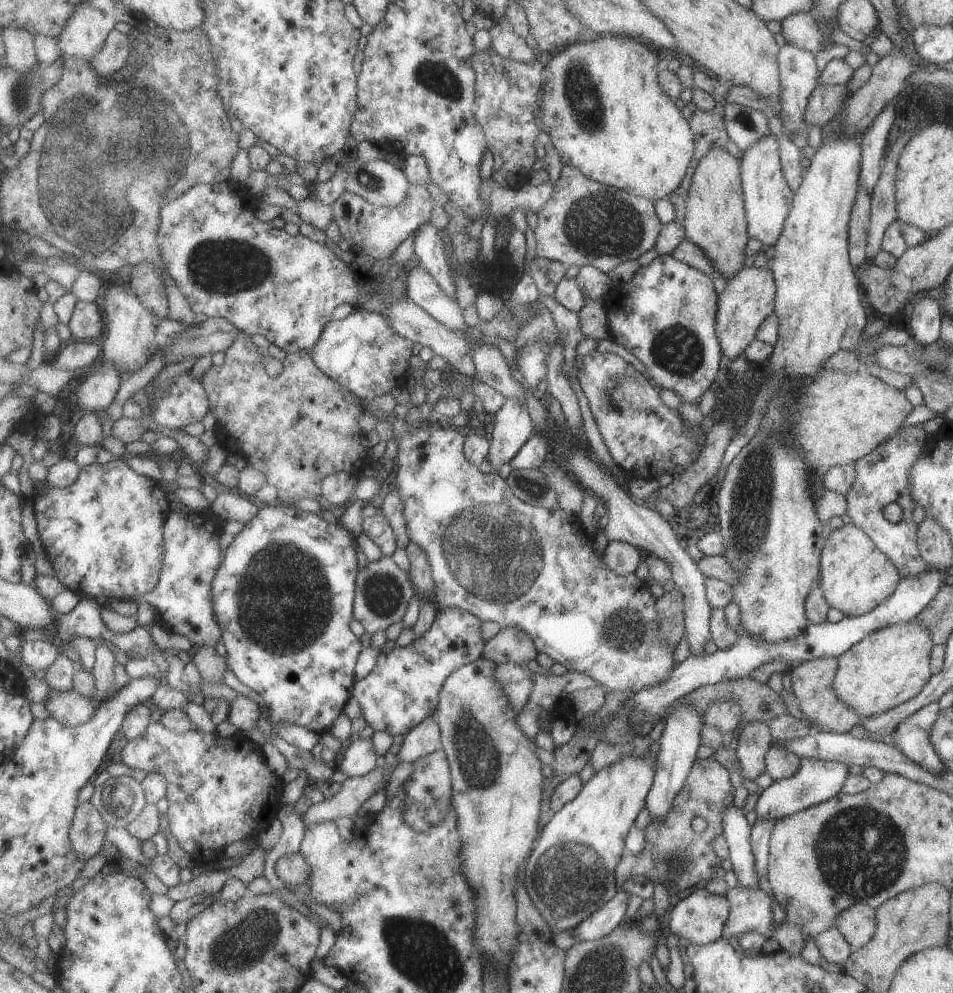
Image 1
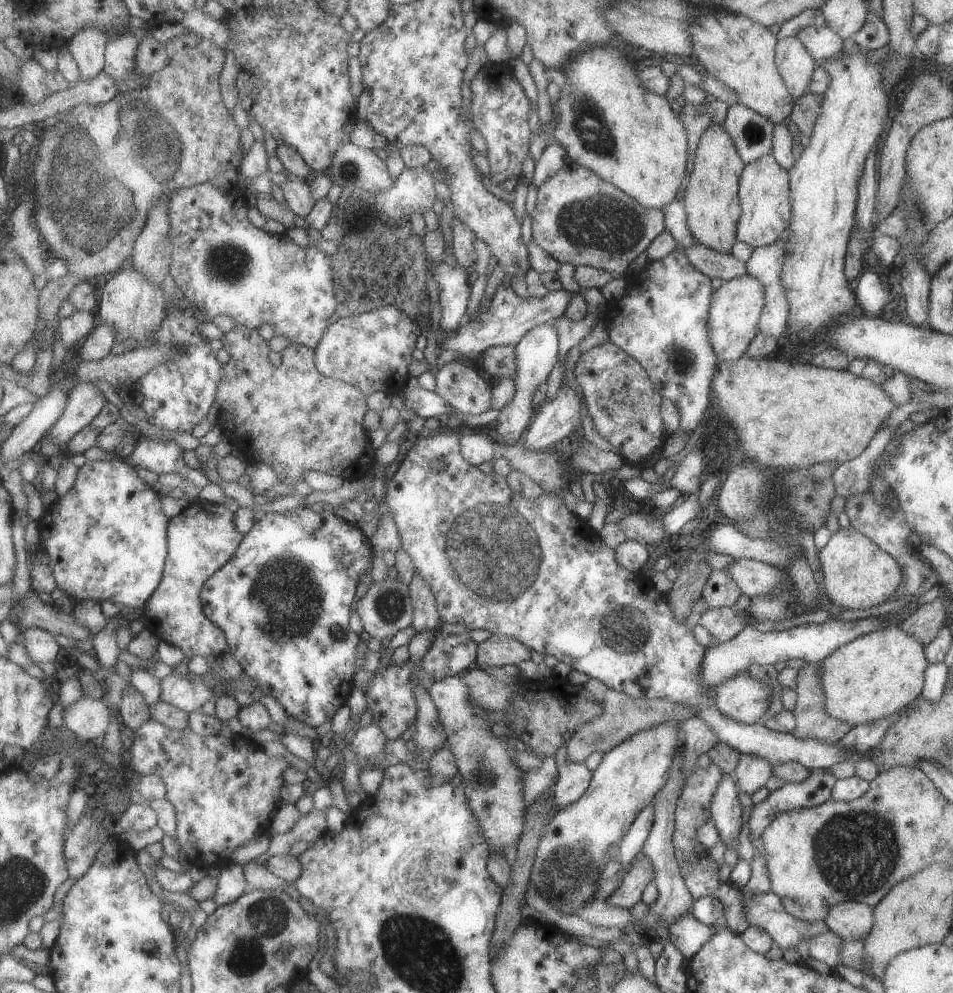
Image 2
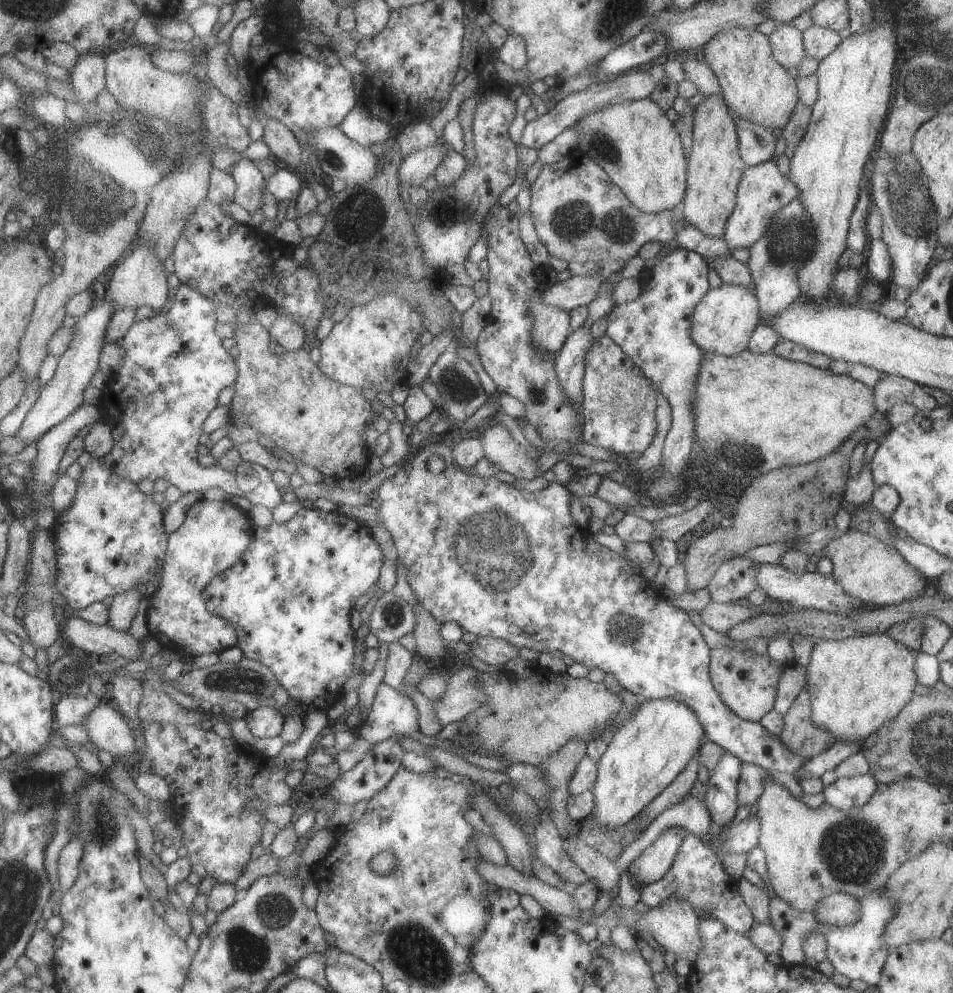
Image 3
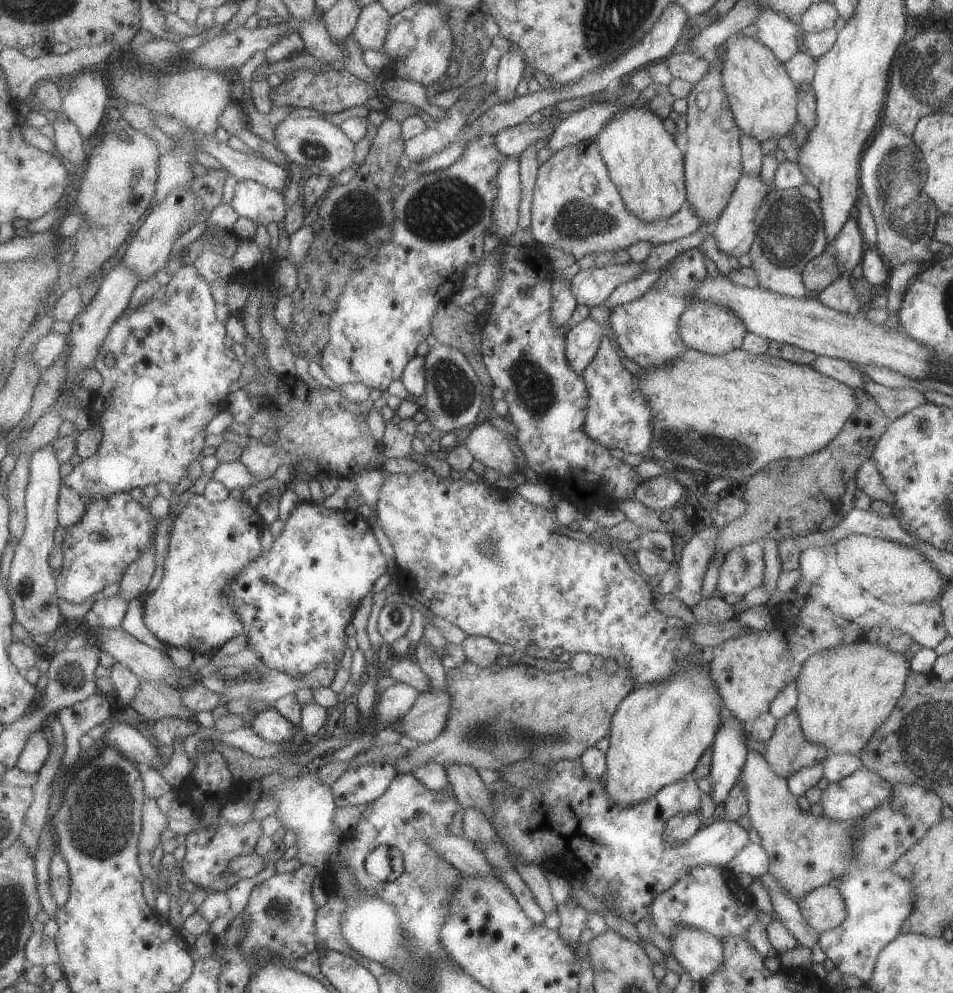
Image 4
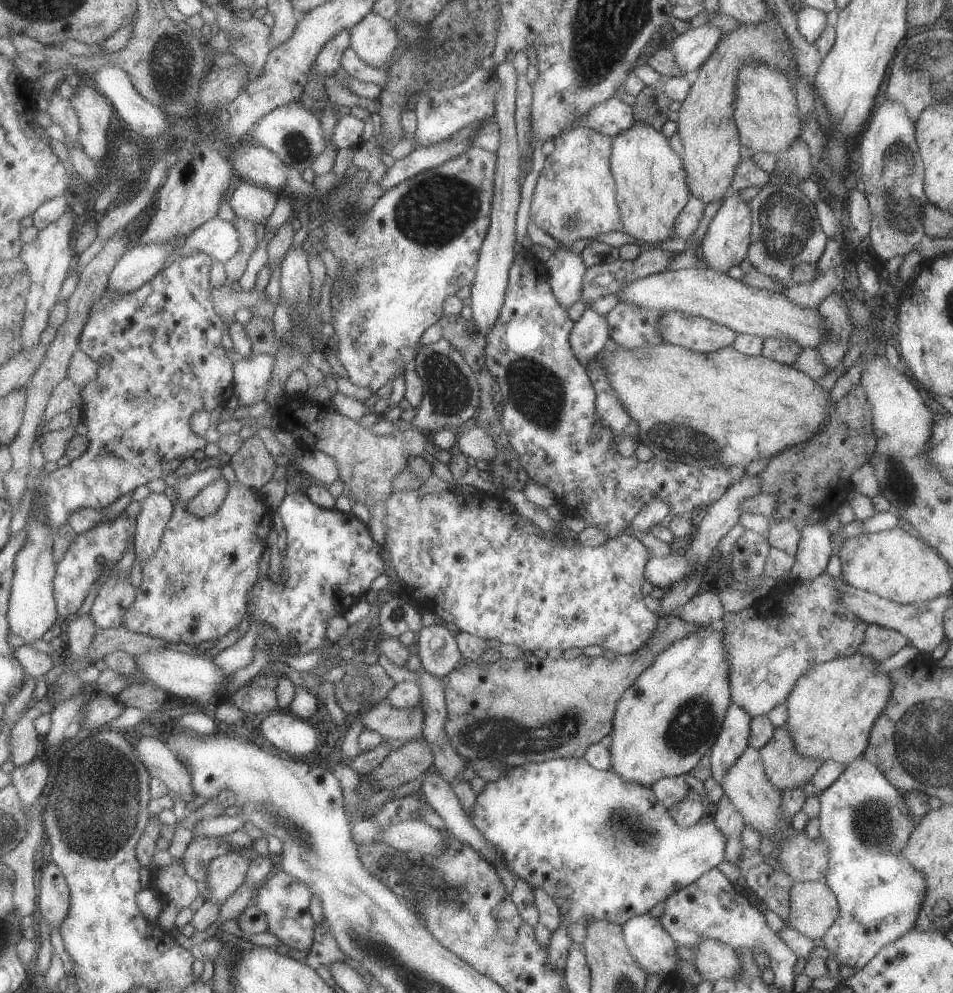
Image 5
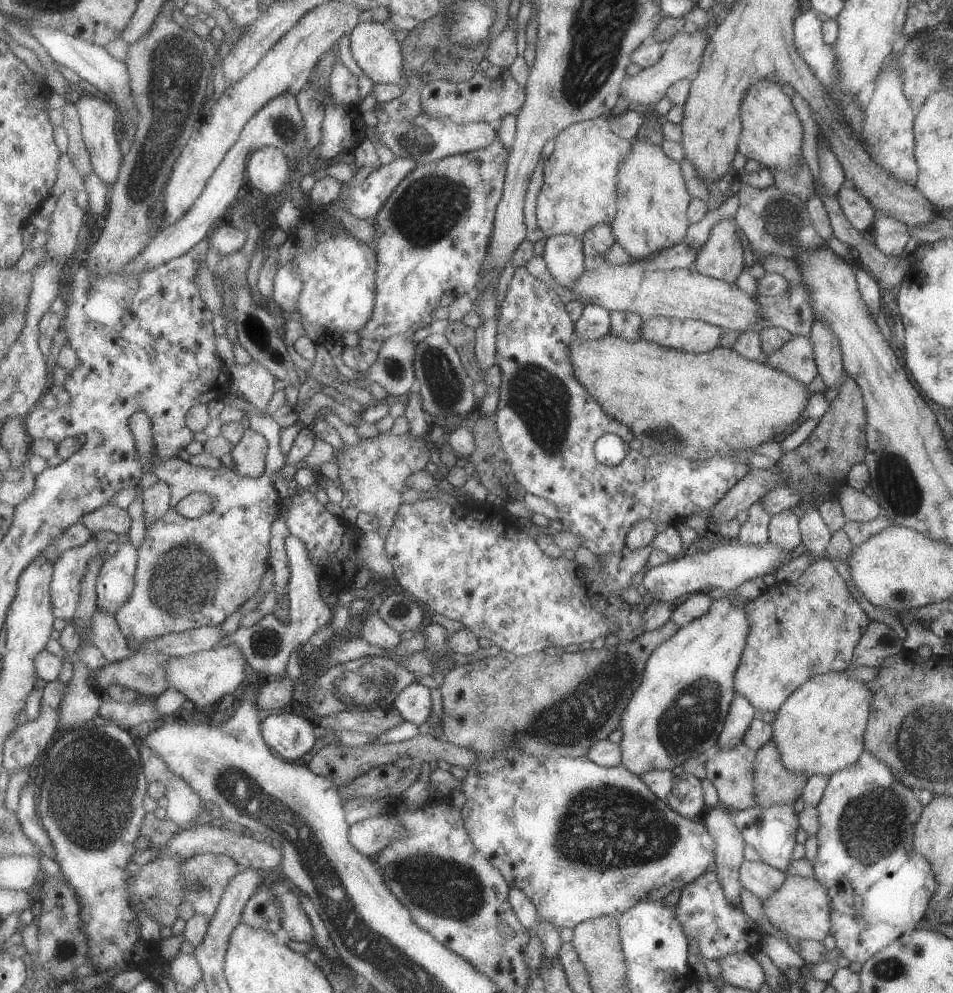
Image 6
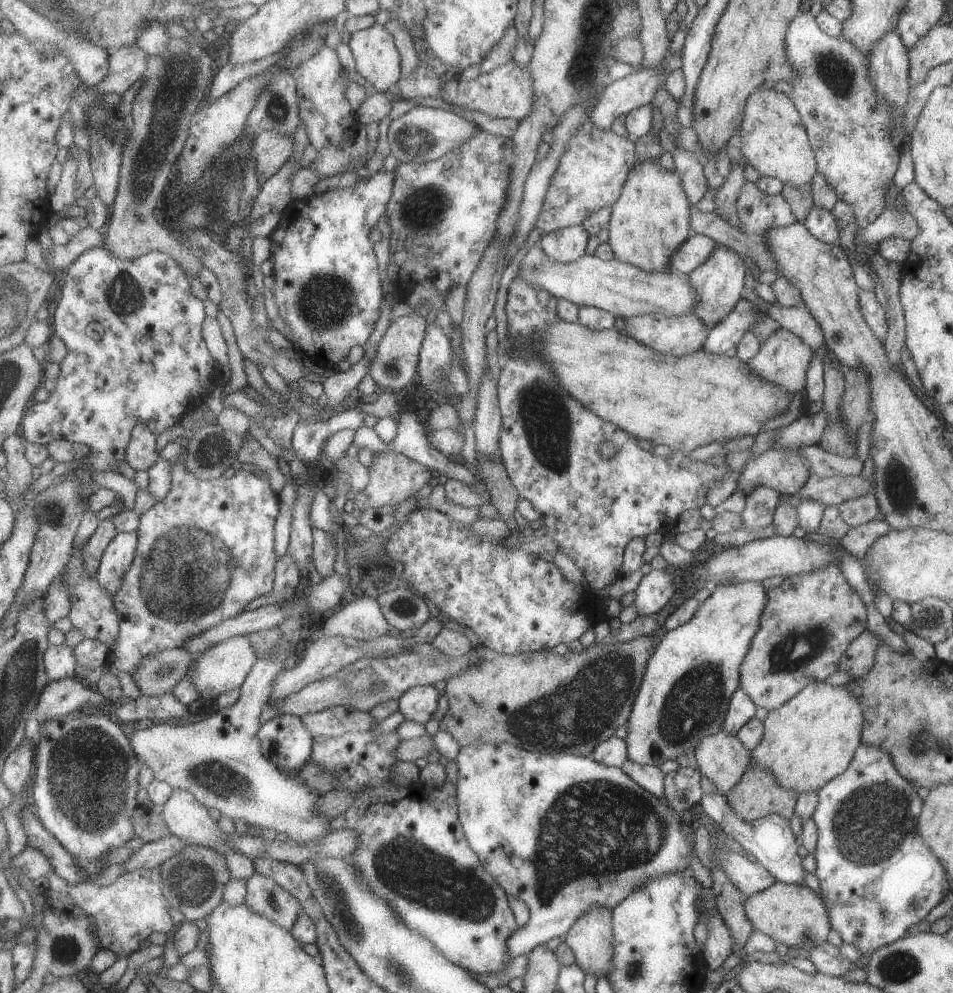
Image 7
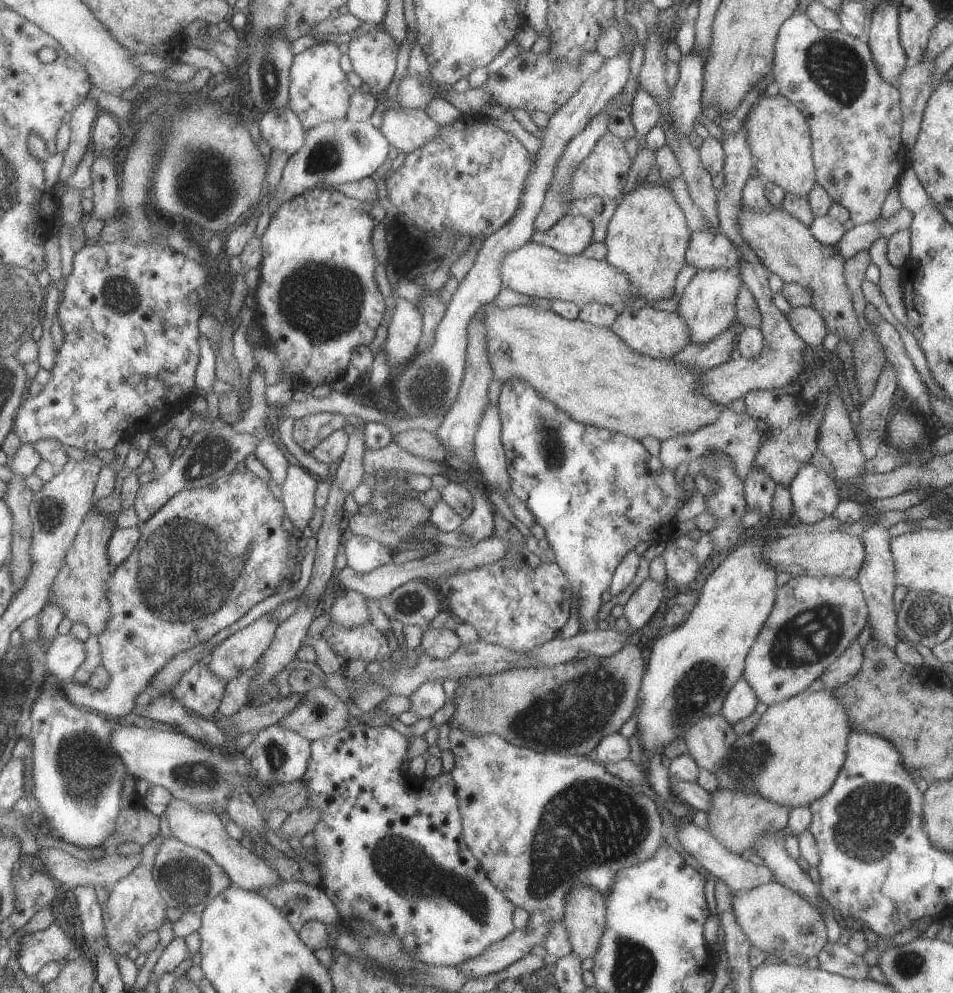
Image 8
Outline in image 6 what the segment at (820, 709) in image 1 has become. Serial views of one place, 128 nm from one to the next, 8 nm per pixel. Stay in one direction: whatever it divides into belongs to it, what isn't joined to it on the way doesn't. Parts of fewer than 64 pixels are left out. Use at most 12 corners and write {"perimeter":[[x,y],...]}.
{"perimeter":[[771,739],[755,751],[753,798],[767,808],[792,804],[805,776],[787,772]]}

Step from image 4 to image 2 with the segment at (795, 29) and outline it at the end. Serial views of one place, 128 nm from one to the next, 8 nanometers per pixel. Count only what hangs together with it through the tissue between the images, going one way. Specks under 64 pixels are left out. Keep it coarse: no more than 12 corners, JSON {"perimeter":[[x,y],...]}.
{"perimeter":[[797,37],[776,40],[774,61],[793,102],[815,62]]}

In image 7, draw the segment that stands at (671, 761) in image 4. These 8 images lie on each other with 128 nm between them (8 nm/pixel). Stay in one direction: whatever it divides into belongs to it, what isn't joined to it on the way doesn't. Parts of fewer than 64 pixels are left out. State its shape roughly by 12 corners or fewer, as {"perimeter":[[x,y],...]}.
{"perimeter":[[716,585],[648,658],[627,759],[722,728],[766,590]]}

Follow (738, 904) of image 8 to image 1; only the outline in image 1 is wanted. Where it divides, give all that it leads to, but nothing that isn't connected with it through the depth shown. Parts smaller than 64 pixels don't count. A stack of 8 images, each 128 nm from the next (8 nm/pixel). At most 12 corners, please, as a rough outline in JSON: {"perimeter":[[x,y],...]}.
{"perimeter":[[856,904],[835,928],[854,951],[874,935],[876,909]]}

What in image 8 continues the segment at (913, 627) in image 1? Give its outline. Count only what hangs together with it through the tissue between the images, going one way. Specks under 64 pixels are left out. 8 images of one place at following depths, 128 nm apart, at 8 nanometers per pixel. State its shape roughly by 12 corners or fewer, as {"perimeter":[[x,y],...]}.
{"perimeter":[[832,692],[770,704],[713,773],[790,810],[829,790],[849,715]]}

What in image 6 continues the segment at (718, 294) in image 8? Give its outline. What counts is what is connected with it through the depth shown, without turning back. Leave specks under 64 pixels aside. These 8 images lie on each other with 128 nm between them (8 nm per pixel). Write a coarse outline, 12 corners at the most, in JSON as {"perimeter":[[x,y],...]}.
{"perimeter":[[733,217],[711,228],[693,269],[736,283],[744,266]]}

